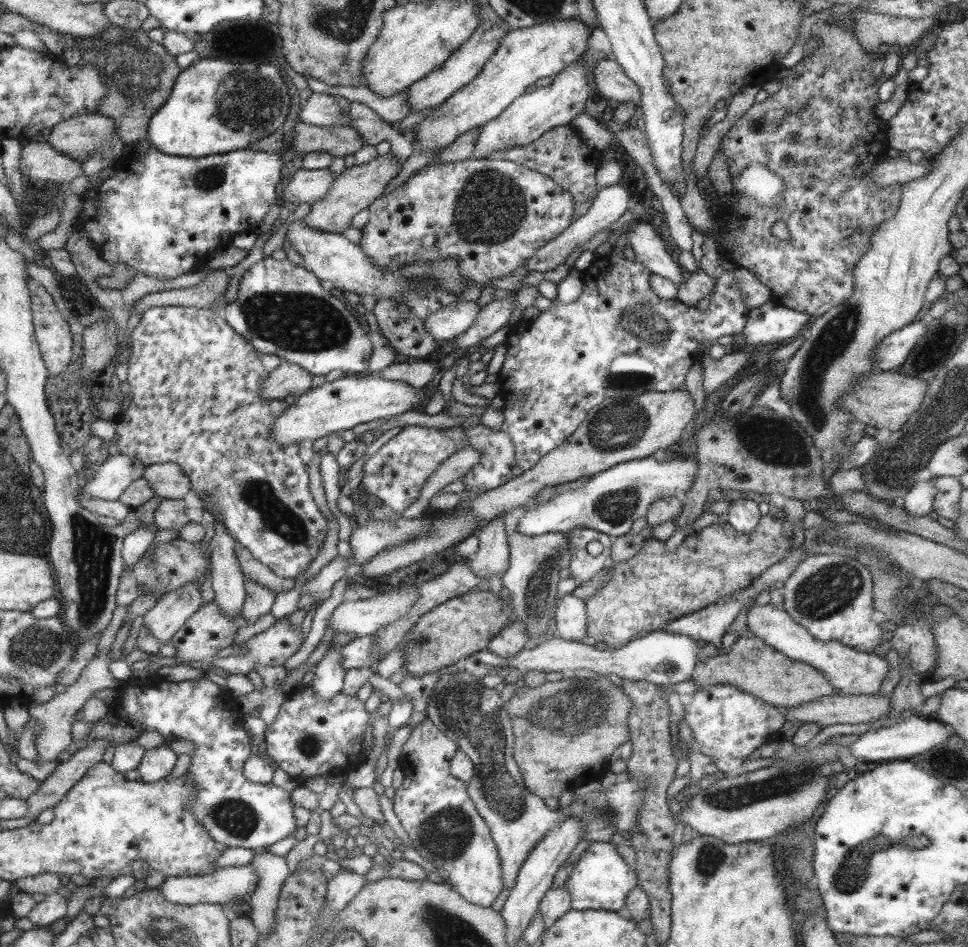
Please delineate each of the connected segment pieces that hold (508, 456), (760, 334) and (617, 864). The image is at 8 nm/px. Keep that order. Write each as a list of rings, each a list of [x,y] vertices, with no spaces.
[[[481,423],[474,426],[467,424],[467,427],[461,427],[461,431],[465,433],[465,437],[469,441],[465,447],[471,447],[479,453],[479,460],[460,477],[465,485],[465,491],[478,495],[489,489],[497,488],[514,478],[511,475],[511,470],[513,470],[515,463],[515,448],[513,448],[513,442],[507,434],[501,432],[500,429],[493,432],[492,429],[488,429]]]
[[[769,300],[748,310],[743,338],[745,344],[752,348],[771,342],[789,342],[789,338],[793,338],[807,324],[807,320],[809,314]]]
[[[590,842],[587,850],[574,862],[573,869],[564,883],[564,890],[571,896],[573,910],[605,910],[617,912],[623,908],[625,897],[635,887],[635,872],[615,852],[611,842]]]

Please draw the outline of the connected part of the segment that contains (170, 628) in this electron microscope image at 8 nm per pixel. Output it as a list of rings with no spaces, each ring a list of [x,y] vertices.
[[[187,583],[167,592],[143,616],[143,625],[164,645],[203,603],[199,586]]]

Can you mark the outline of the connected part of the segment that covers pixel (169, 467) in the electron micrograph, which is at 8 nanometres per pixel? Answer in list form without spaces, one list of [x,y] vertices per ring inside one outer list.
[[[175,463],[153,464],[145,467],[142,479],[153,490],[155,496],[163,499],[182,500],[189,492],[190,481]]]

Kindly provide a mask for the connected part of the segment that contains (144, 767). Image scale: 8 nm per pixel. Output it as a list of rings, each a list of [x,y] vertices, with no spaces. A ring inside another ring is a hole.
[[[162,744],[145,751],[136,768],[139,778],[142,782],[157,782],[165,778],[171,772],[176,758],[175,750]]]

